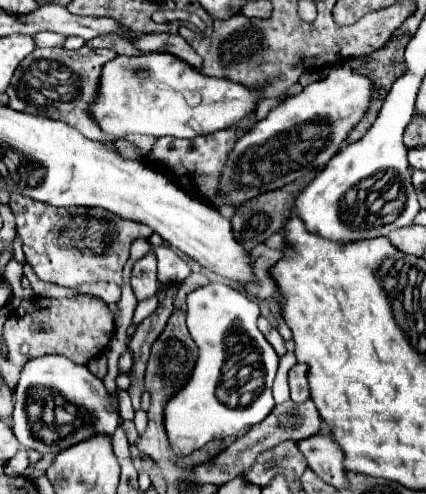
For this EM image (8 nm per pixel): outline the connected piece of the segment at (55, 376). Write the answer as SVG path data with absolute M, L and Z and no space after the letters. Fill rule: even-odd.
M42 355L42 357L28 359L26 365L22 367L20 381L18 381L16 395L14 395L14 435L18 437L18 441L24 449L36 449L40 453L58 453L62 449L68 449L72 443L78 443L80 439L88 439L88 435L94 435L94 431L104 429L104 431L108 431L108 435L112 435L114 429L118 427L118 423L120 423L118 421L118 399L108 395L102 379L92 375L86 365L72 363L70 359L60 357L60 355ZM36 385L50 387L50 389L58 391L72 405L84 409L84 419L82 419L84 421L84 425L82 425L84 431L72 431L70 435L66 435L58 441L52 441L52 443L44 443L44 439L30 435L28 415L26 415L26 397L28 397L28 389L36 387Z

